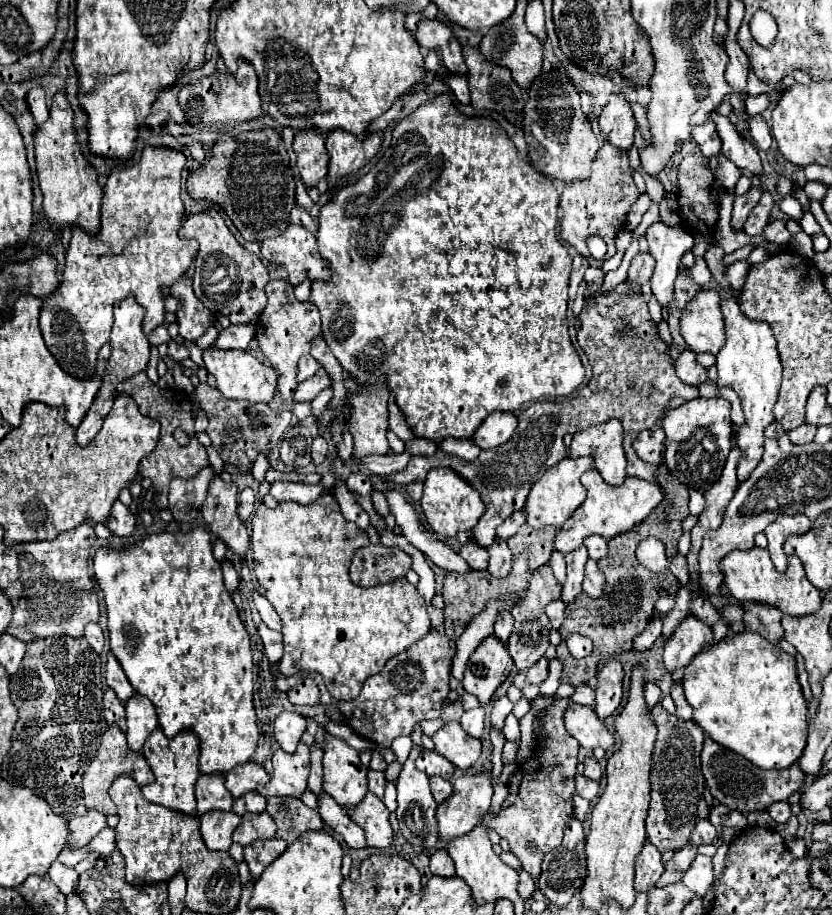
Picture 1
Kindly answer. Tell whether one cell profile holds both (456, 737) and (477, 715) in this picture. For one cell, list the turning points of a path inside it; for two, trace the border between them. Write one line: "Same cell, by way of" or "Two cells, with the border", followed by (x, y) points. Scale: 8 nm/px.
Two cells, with the border (460, 722), (462, 728), (471, 737), (476, 737), (478, 740), (481, 740)

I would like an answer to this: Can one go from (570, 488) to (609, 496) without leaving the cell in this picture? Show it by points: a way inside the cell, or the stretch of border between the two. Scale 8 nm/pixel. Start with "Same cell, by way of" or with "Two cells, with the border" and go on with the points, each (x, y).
Two cells, with the border (557, 531), (561, 530), (565, 521), (568, 521), (573, 516), (573, 513), (585, 502), (587, 490), (580, 482), (580, 478), (587, 471), (594, 468)

